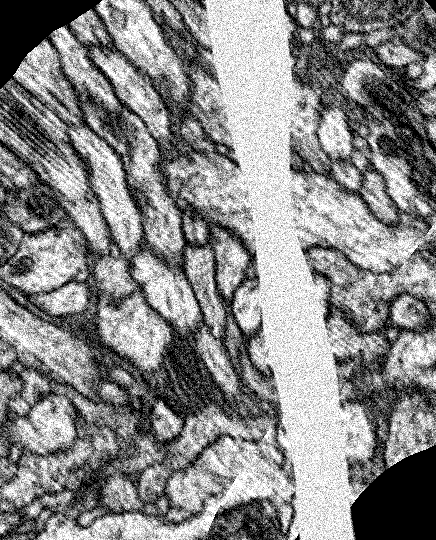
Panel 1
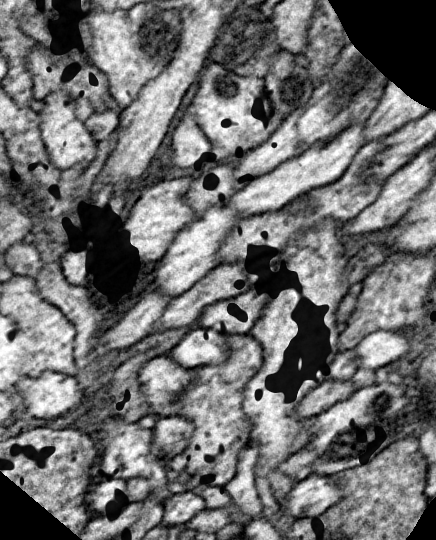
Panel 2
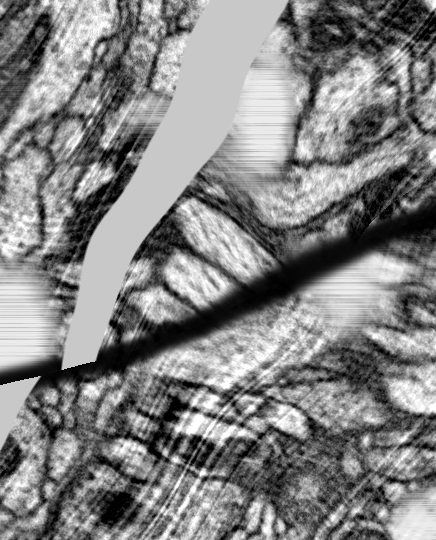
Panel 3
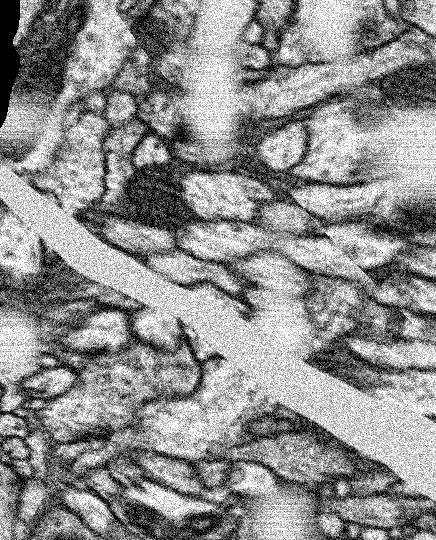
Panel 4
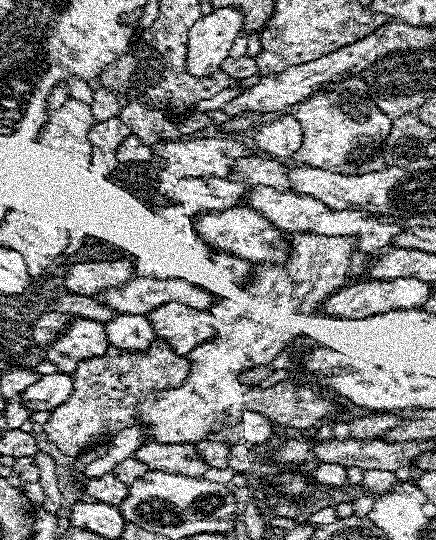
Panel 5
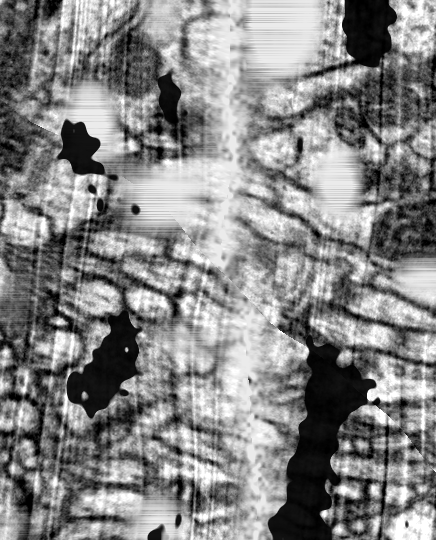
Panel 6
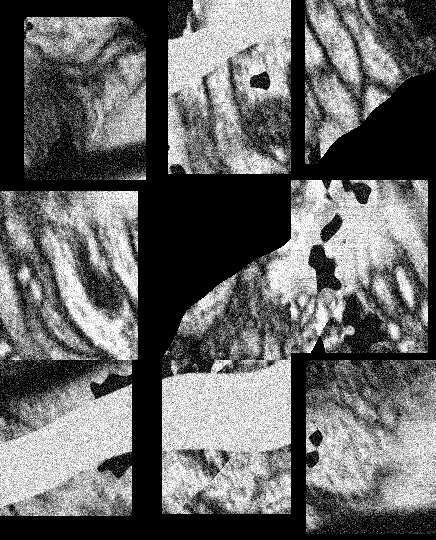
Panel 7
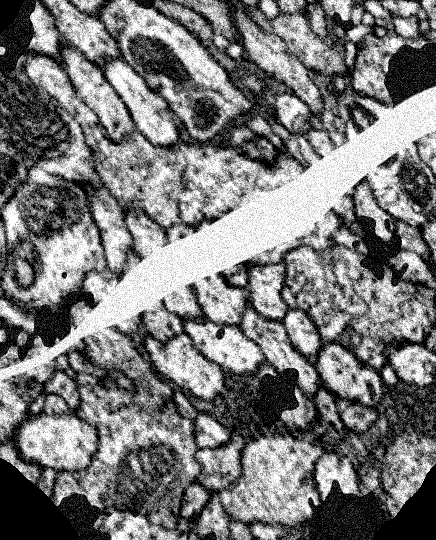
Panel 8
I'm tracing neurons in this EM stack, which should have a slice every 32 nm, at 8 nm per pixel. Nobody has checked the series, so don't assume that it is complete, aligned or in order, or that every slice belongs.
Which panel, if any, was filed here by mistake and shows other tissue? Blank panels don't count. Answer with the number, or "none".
none

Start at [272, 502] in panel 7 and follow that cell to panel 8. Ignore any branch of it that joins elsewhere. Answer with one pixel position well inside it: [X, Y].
[189, 184]

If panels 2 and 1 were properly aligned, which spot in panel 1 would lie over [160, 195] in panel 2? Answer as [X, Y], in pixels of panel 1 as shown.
[111, 327]

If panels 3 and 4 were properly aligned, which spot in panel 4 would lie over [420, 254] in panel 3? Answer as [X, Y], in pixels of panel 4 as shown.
[421, 230]

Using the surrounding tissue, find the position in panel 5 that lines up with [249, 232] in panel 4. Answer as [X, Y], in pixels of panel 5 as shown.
[226, 188]

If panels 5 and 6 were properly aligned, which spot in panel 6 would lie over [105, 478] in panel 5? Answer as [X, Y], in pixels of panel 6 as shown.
[129, 461]

